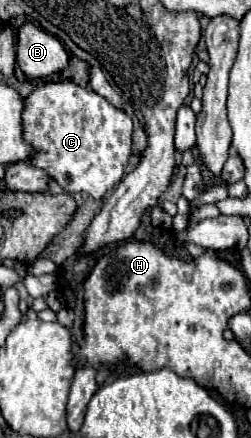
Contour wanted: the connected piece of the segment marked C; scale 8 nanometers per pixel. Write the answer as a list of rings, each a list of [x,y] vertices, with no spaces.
[[[71,80],[37,84],[35,90],[27,98],[23,98],[21,128],[23,140],[29,142],[33,148],[31,160],[27,160],[27,164],[45,170],[69,194],[87,192],[93,198],[103,198],[103,194],[109,192],[123,178],[125,166],[131,156],[133,120],[123,110],[115,108],[103,96],[89,88],[83,88]]]

